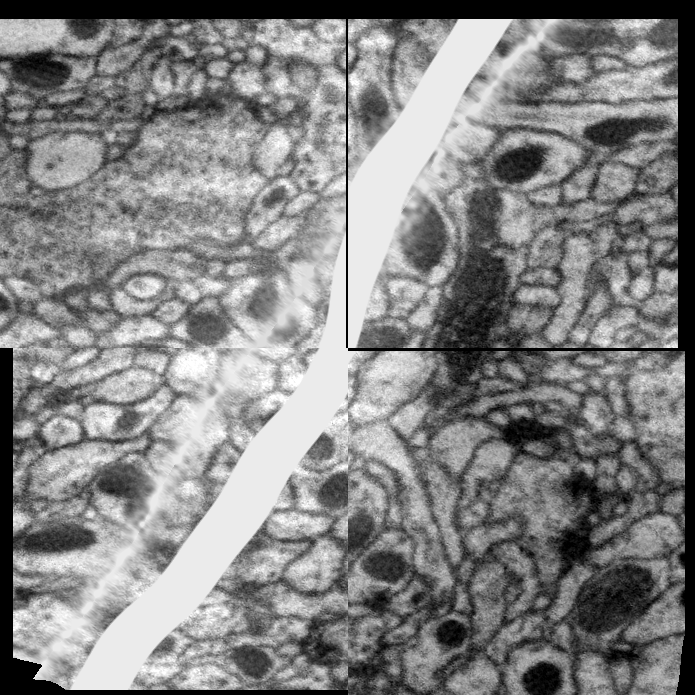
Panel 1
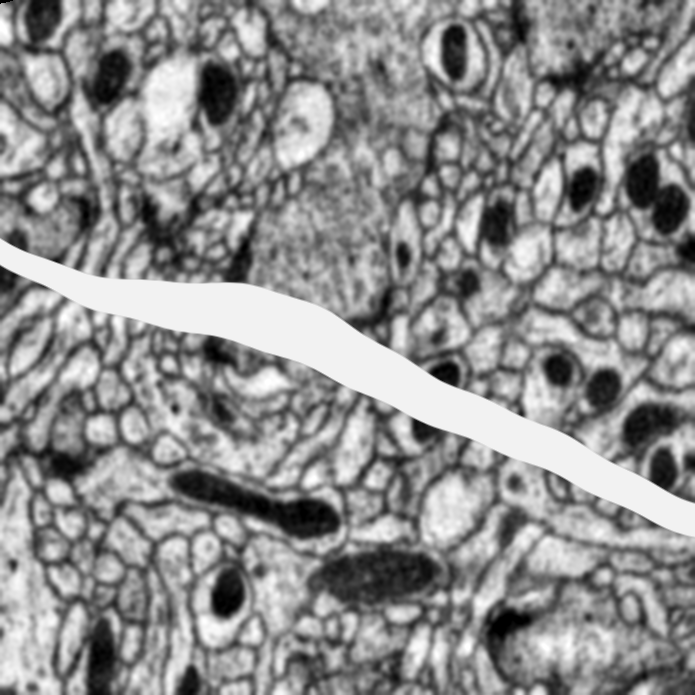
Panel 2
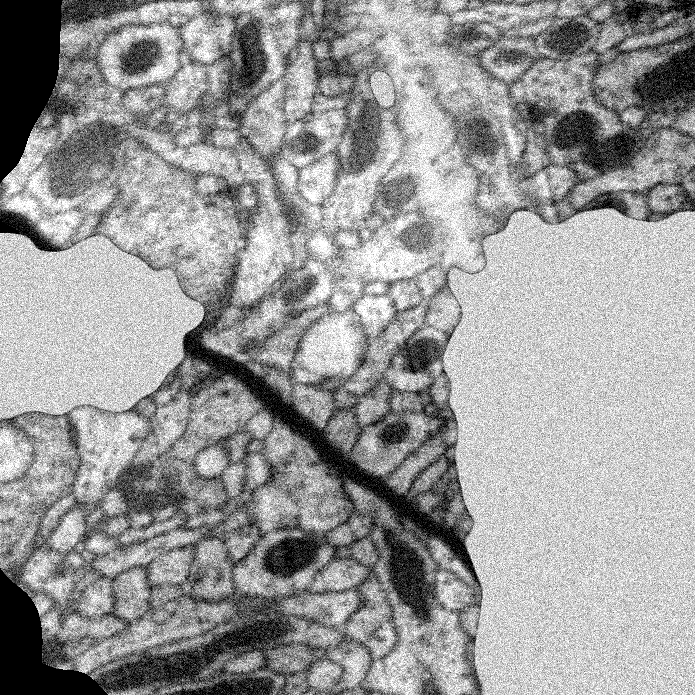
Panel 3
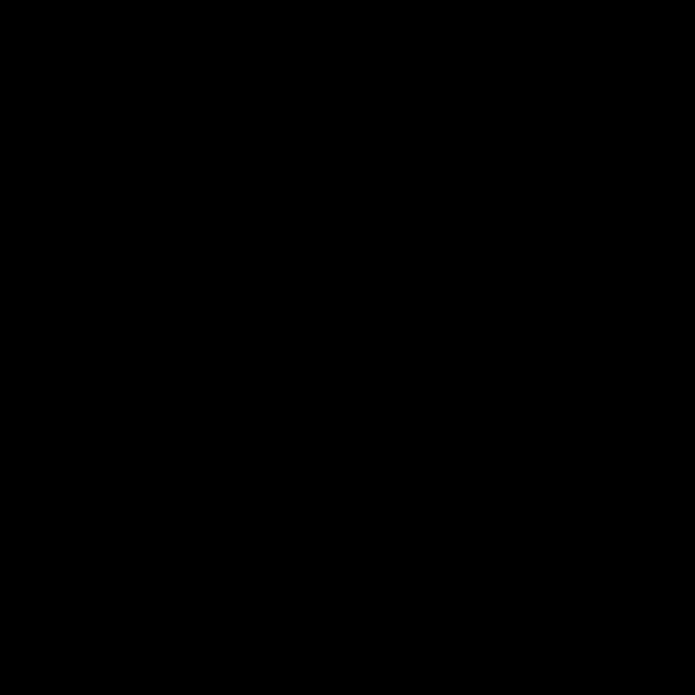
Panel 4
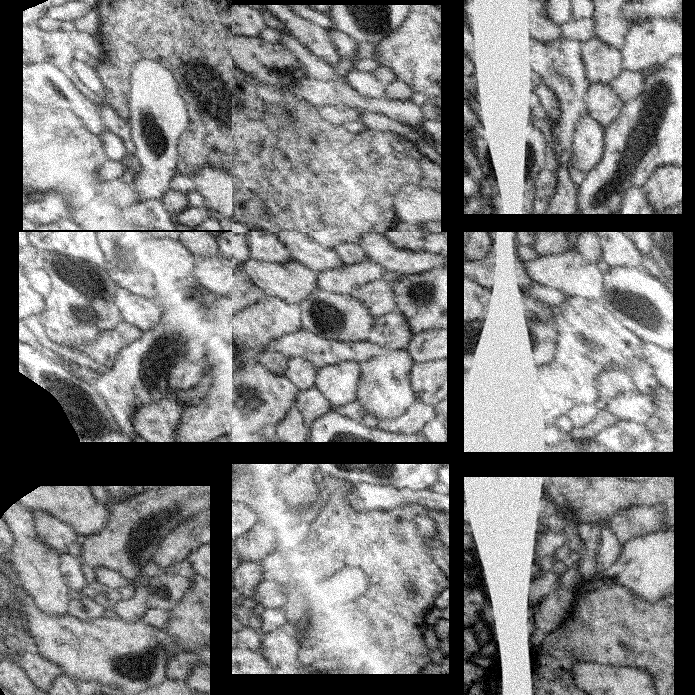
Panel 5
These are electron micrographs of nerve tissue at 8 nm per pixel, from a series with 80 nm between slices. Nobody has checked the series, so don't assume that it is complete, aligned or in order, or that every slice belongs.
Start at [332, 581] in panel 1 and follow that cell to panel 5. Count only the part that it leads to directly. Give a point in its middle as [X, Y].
[157, 421]

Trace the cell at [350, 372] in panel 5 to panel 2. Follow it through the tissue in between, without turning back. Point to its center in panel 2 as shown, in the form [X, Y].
[479, 455]

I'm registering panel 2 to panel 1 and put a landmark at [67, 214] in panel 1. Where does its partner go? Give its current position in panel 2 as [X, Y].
[360, 129]

